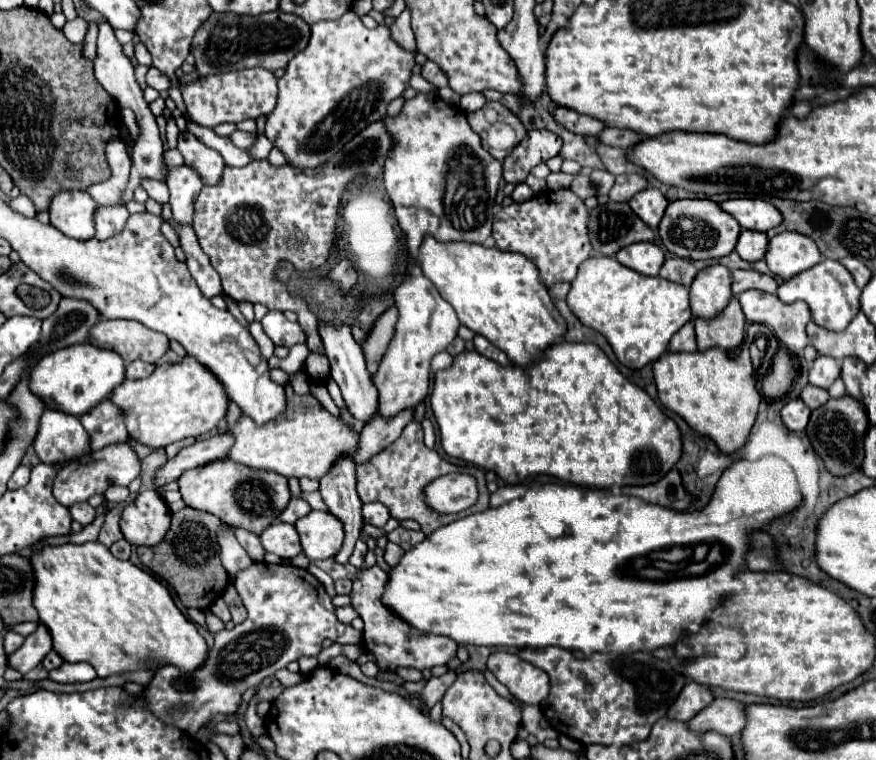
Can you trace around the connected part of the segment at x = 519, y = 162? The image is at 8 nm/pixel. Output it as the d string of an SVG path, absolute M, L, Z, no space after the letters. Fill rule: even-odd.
M547 129L527 131L525 139L503 159L503 179L507 183L523 183L531 167L559 155L561 137Z

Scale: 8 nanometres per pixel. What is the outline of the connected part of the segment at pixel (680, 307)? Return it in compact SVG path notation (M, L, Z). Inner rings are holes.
M589 257L583 261L567 293L567 305L583 325L599 331L613 347L617 359L631 369L641 369L659 359L667 351L675 331L693 319L687 287L663 281L661 277L639 275L615 257ZM629 347L639 351L637 361L625 357Z

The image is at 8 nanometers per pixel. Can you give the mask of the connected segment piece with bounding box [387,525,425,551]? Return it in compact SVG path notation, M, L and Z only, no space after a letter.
M399 525L395 531L391 531L391 533L387 535L387 539L389 539L391 543L401 545L405 551L409 551L413 545L421 543L421 541L425 539L425 535L423 535L421 531L409 531L409 529L403 529L403 527Z

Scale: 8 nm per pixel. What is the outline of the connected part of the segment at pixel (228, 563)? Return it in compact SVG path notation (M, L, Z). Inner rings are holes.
M227 529L227 531L219 533L219 545L221 545L221 561L223 561L223 567L227 569L227 573L229 573L231 579L235 577L235 573L239 573L239 569L247 569L247 565L253 563L247 557L245 549L235 539L233 529Z

